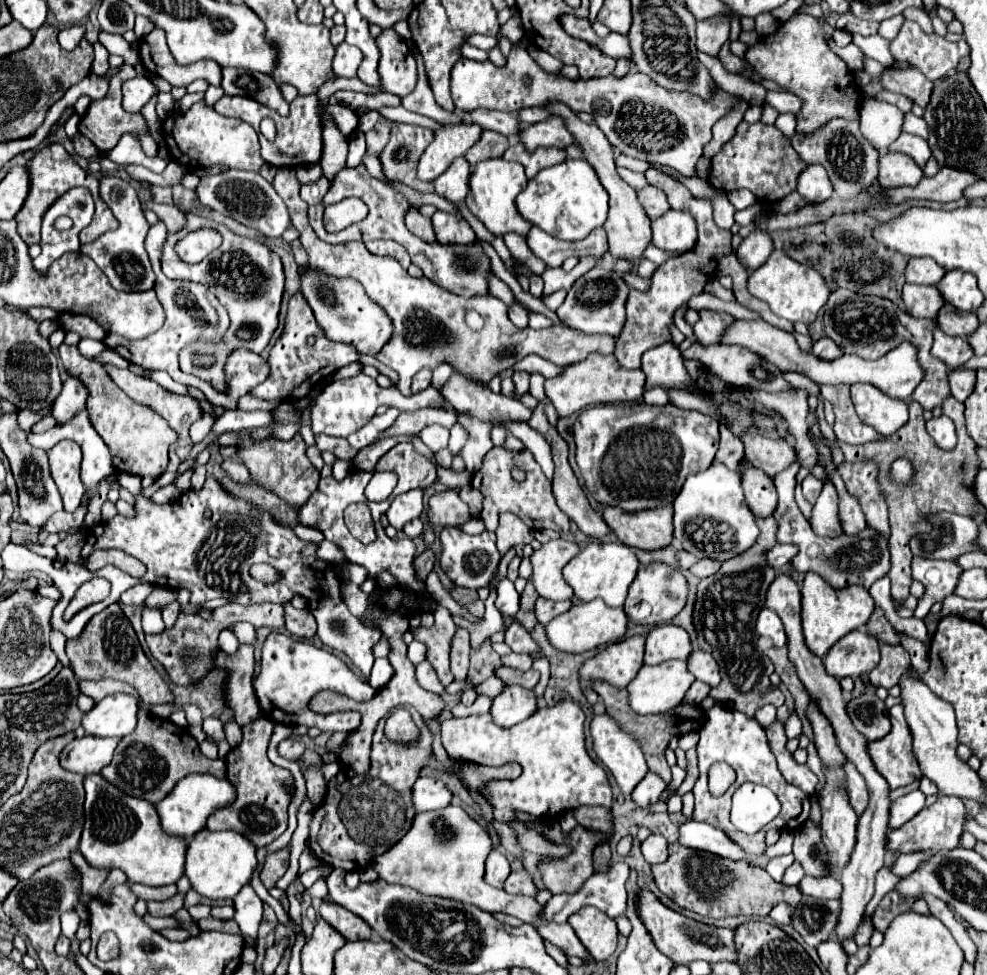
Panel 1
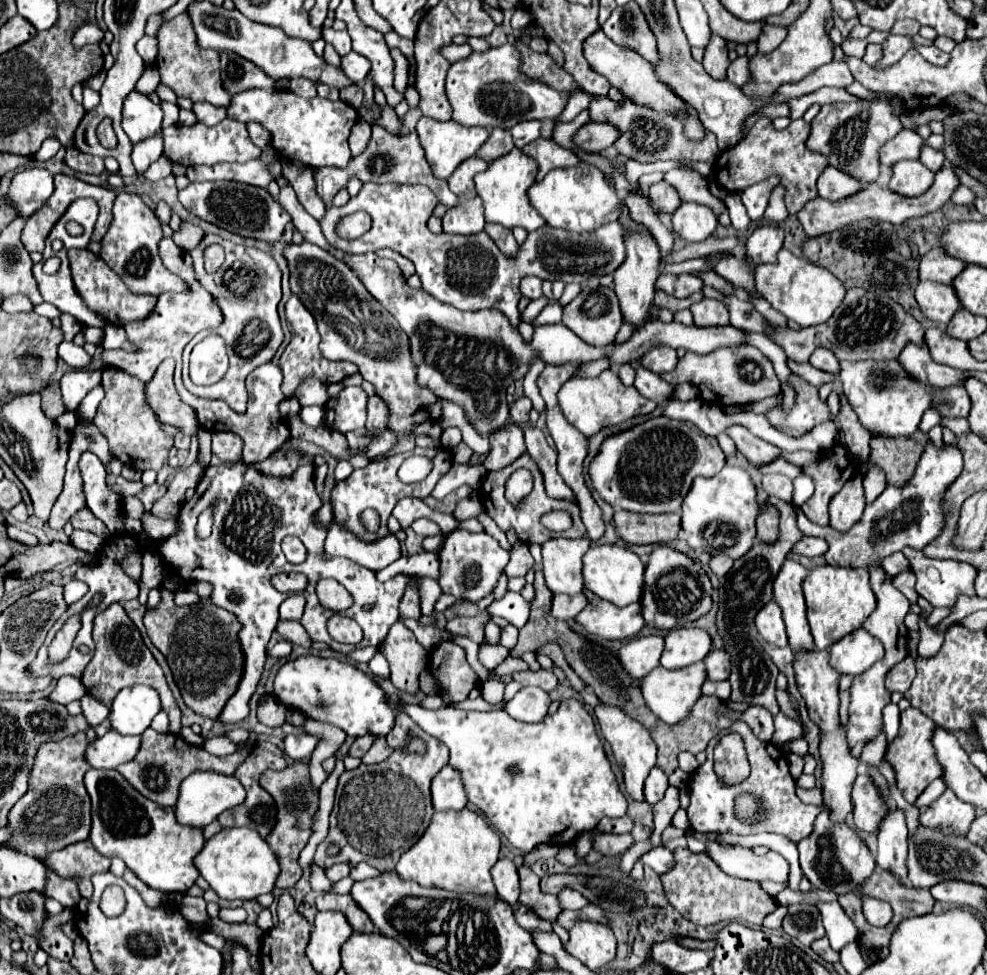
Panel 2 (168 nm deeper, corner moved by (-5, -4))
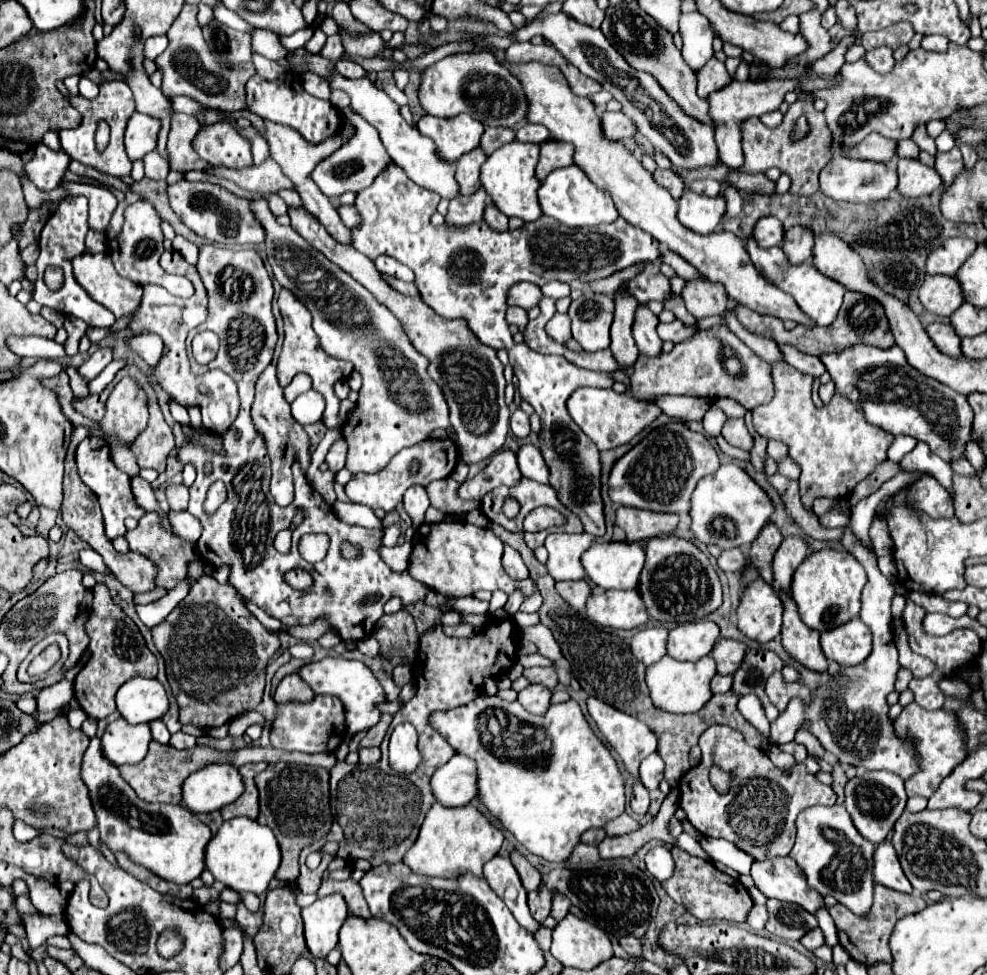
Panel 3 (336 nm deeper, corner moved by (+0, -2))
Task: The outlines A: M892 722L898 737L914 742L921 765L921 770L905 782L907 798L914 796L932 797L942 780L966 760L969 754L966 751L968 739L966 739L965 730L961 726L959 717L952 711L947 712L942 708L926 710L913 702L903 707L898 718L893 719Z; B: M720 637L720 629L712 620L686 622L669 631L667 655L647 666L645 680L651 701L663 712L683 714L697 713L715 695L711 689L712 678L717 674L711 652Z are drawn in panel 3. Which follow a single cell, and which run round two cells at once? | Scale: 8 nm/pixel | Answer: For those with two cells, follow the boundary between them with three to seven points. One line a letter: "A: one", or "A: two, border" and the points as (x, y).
A: one
B: two, border (667, 654), (678, 660), (687, 661), (698, 660), (705, 654), (710, 654)

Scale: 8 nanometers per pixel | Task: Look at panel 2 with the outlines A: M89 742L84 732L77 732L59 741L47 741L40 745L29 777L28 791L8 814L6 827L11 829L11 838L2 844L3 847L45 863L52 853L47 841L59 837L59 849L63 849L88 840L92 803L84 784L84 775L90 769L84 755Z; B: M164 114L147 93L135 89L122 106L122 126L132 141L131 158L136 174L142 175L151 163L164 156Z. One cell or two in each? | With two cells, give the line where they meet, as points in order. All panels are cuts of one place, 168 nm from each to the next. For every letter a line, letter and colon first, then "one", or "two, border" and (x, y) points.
A: one
B: two, border (161, 130), (147, 137), (134, 144)

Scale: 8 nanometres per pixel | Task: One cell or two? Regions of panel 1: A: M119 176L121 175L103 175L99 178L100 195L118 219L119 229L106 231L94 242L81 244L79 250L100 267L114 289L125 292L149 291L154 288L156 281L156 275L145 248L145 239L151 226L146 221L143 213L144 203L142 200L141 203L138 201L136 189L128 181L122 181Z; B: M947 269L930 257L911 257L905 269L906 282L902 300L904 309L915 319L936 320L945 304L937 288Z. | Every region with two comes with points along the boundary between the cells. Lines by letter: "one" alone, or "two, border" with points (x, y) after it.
A: one
B: two, border (907, 284), (931, 284), (936, 286)

